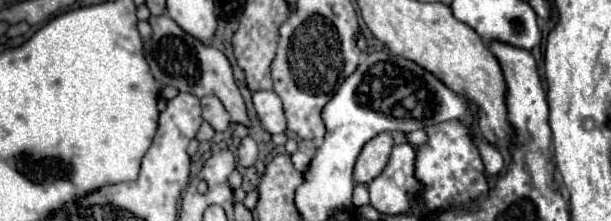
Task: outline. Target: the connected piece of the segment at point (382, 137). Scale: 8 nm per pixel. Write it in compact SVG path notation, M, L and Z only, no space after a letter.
M382 132L382 134L374 136L372 140L368 140L356 160L354 180L362 182L362 184L368 184L370 180L374 180L384 170L392 146L394 146L394 142L388 132Z

